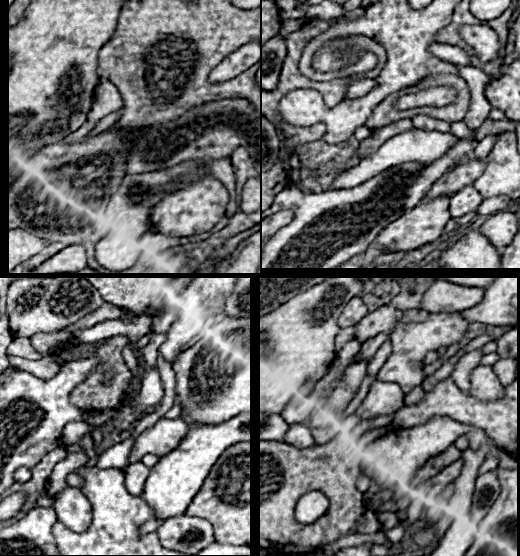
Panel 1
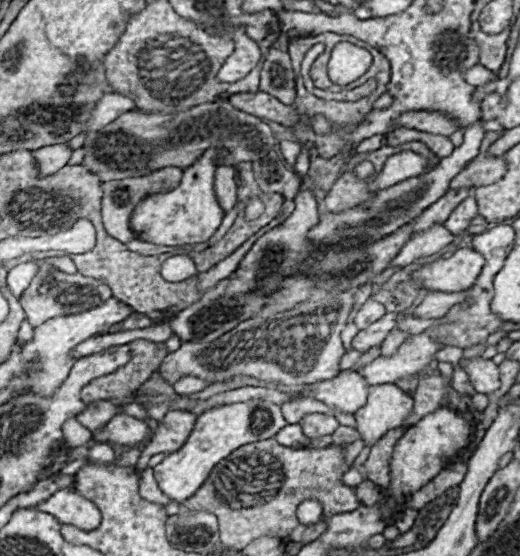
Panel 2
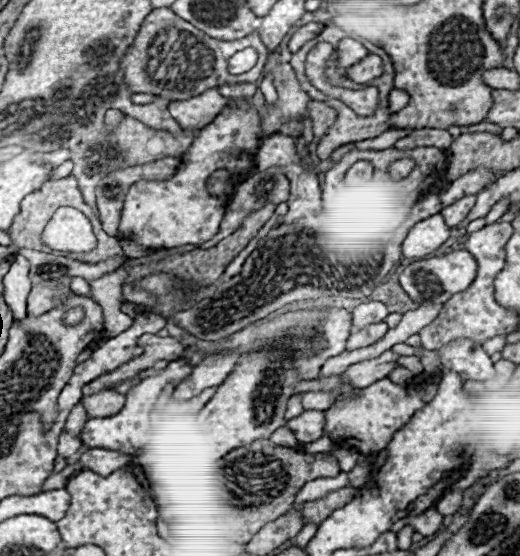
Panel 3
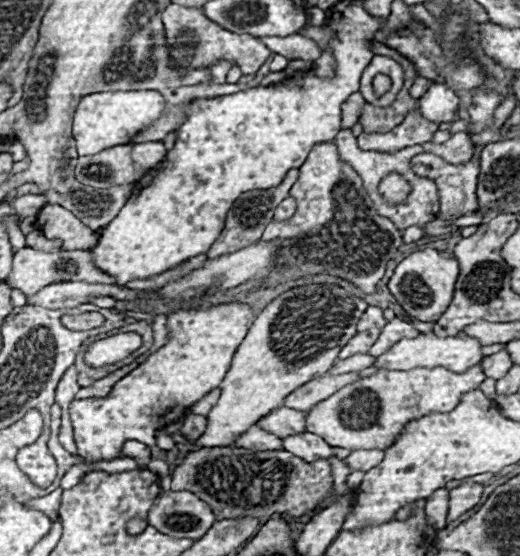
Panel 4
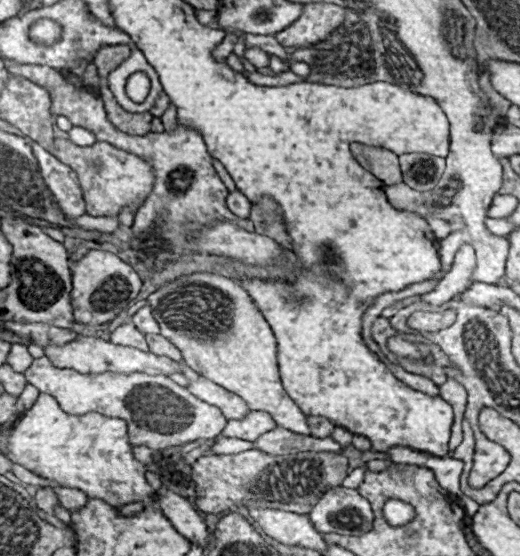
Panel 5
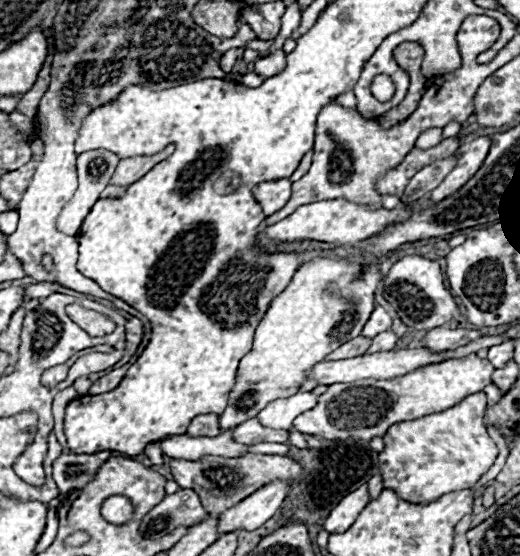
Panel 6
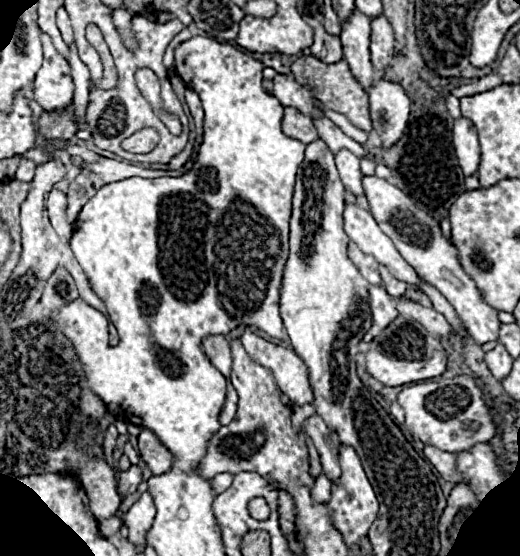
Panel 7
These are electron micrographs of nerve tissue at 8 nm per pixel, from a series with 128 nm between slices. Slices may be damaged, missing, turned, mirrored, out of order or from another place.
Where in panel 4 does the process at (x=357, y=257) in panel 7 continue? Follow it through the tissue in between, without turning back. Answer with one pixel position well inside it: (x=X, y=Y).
(x=363, y=341)

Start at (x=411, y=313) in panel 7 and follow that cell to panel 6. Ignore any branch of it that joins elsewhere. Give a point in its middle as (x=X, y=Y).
(x=441, y=339)

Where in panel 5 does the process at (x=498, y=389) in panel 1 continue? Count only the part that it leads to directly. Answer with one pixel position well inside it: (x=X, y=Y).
(x=92, y=355)

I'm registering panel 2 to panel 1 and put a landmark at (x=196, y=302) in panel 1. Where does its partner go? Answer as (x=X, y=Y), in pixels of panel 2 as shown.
(x=212, y=304)

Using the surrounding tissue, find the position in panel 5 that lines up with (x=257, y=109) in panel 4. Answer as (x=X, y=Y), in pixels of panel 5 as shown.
(x=262, y=109)

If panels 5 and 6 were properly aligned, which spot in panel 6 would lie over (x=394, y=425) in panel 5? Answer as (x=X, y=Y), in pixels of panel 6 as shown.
(x=125, y=425)

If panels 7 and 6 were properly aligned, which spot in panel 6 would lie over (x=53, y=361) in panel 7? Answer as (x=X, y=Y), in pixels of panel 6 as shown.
(x=138, y=92)

